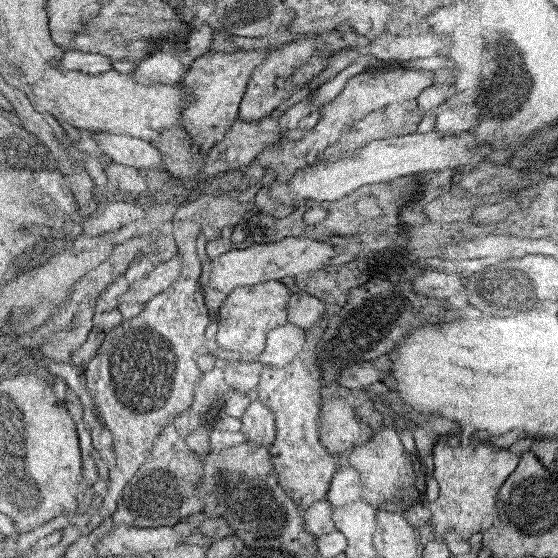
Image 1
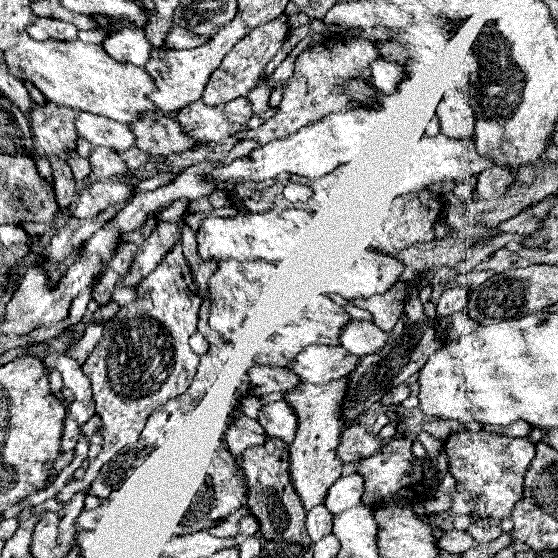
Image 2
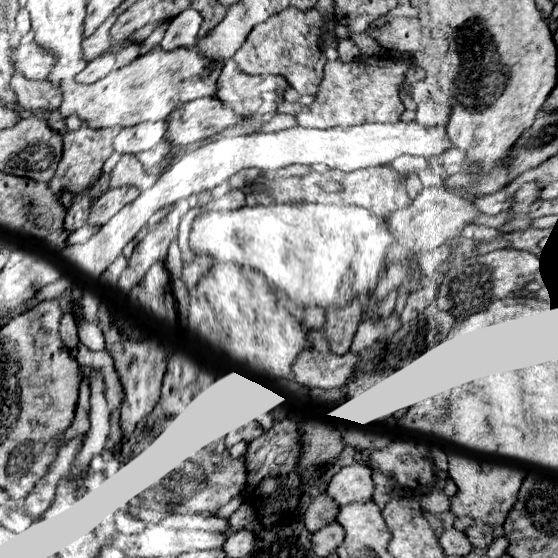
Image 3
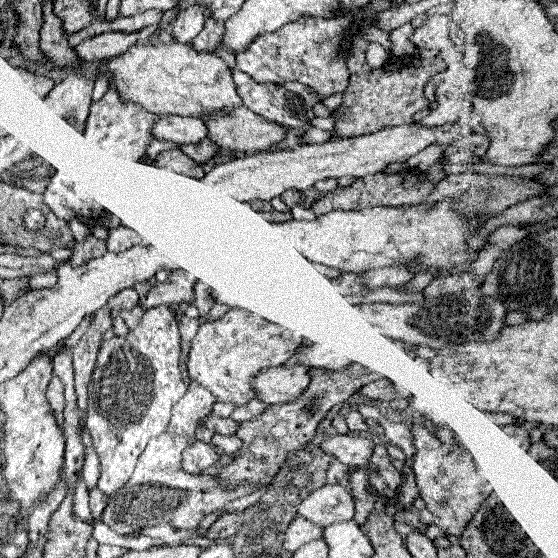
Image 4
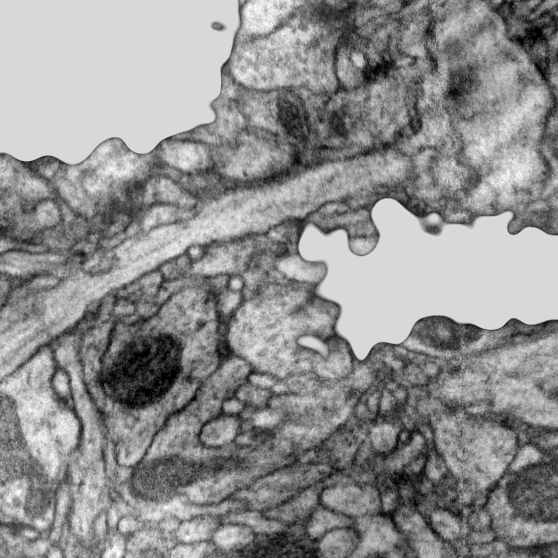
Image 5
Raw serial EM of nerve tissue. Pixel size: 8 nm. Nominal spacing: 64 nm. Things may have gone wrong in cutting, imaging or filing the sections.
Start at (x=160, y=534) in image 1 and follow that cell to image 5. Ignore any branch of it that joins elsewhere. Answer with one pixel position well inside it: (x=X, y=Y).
(x=201, y=528)

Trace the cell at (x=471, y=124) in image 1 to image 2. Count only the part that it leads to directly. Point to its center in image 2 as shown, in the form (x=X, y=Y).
(x=457, y=119)

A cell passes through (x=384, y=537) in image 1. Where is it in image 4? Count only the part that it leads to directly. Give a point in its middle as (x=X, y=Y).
(x=392, y=557)

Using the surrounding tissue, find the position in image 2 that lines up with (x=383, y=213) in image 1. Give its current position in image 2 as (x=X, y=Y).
(x=418, y=227)

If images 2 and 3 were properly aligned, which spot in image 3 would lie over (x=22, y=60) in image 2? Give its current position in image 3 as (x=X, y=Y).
(x=71, y=105)

